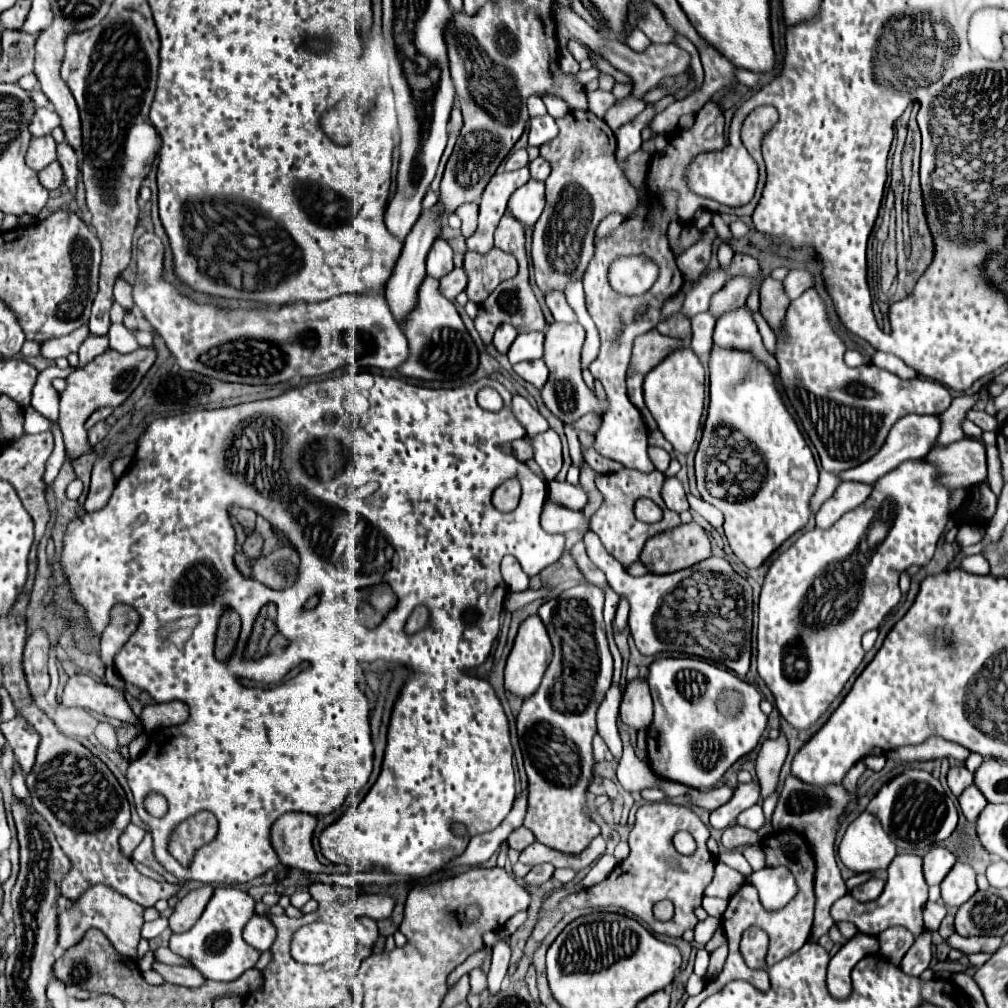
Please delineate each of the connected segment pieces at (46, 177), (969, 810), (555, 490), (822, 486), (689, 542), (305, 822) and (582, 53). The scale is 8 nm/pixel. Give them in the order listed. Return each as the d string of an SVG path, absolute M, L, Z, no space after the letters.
M54 161L54 163L50 163L48 167L44 167L42 171L38 171L38 179L40 179L42 187L46 187L48 191L58 189L58 187L62 185L62 181L64 181L64 175L62 175L62 167L60 167L60 163Z
M968 787L964 789L964 793L958 797L958 803L960 803L960 809L964 813L964 817L968 821L976 821L976 817L982 813L982 809L988 805L986 799L980 795L978 787Z
M550 481L548 483L548 501L562 505L566 509L572 509L572 511L580 511L588 499L586 499L586 493L580 485Z
M820 471L820 483L818 483L818 489L816 489L816 493L814 493L812 501L810 501L812 513L816 513L816 511L822 507L822 503L824 503L826 499L832 497L832 493L834 493L836 487L838 487L838 483L840 483L840 479L838 479L834 473Z
M688 523L650 537L642 549L640 561L652 573L674 573L692 567L710 555L710 535L698 523Z
M286 813L278 817L270 829L270 841L278 855L280 865L286 869L300 869L308 873L344 874L350 872L346 865L320 865L312 849L312 833L316 817Z
M570 41L568 43L568 47L566 47L568 51L570 51L570 55L580 63L582 59L586 59L588 57L588 49L586 49L586 45L582 45L582 43L576 43L576 41Z

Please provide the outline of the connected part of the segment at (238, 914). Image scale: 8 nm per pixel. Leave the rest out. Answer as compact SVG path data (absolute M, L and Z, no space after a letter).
M216 887L210 903L206 905L196 925L182 935L172 935L170 949L190 959L190 963L198 967L198 971L202 971L206 979L230 983L238 979L244 971L252 969L260 957L242 939L244 921L248 921L252 915L254 915L254 899L246 891L240 891L234 887Z

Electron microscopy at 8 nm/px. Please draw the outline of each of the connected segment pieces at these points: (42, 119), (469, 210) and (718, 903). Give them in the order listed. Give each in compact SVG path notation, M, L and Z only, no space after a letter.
M36 107L34 111L34 117L30 121L30 133L34 137L42 137L42 135L50 135L50 131L54 127L58 127L58 115L54 115L52 109L46 109L46 107Z
M466 203L456 213L462 219L462 235L470 237L476 231L476 217L478 217L478 203Z
M704 897L704 901L702 901L704 911L706 911L710 917L716 917L716 919L722 917L722 913L726 911L727 906L728 900L718 899L718 897Z

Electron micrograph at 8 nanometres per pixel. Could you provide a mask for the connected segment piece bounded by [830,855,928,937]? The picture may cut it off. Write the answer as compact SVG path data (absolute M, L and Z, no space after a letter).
M896 855L888 867L888 883L876 901L860 903L850 893L846 893L832 905L830 913L832 913L834 921L850 921L858 927L860 933L866 933L866 935L876 937L878 933L886 931L888 927L900 925L900 927L906 927L914 937L918 937L924 931L922 907L924 907L926 899L928 899L928 885L924 881L924 873L922 873L922 857Z

